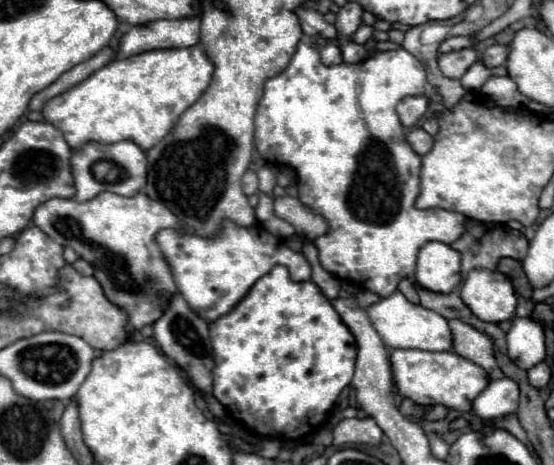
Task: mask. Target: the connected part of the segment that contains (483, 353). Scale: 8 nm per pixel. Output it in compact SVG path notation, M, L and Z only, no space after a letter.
M448 320L448 326L452 328L452 352L484 368L490 380L504 376L494 358L492 338L488 338L484 332L478 332L470 324L464 324L462 320Z

